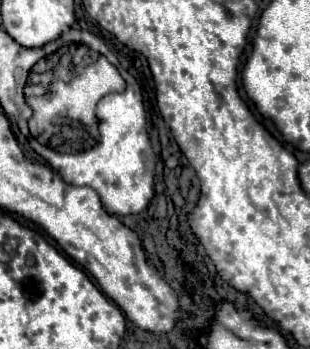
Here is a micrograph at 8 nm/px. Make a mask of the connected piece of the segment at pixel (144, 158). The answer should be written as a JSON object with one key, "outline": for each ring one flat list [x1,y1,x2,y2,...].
{"outline":[[70,30,68,34,64,34,60,38,60,42,78,42,78,44,84,44,84,46,104,54,118,68,122,78,126,80,126,90,106,94,98,102,96,116,100,116,100,142,92,150,63,154,48,148,48,146,38,144,34,138,32,138,30,146,56,172,60,172,60,176,66,184,94,188,102,200,104,210,110,216,138,214,150,204,150,200,154,196,154,152,152,152,152,144,150,144,148,130,146,130,146,110,142,104,142,88,140,88,138,80,120,66,118,58,108,50,108,46,96,34,90,34,86,30]]}

